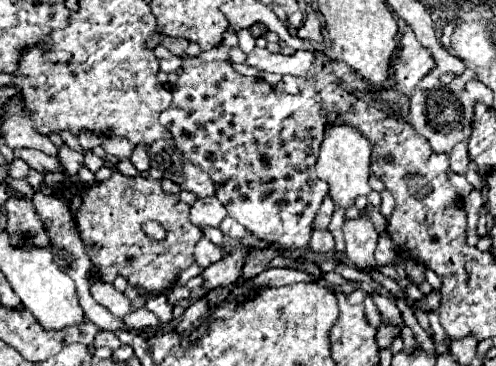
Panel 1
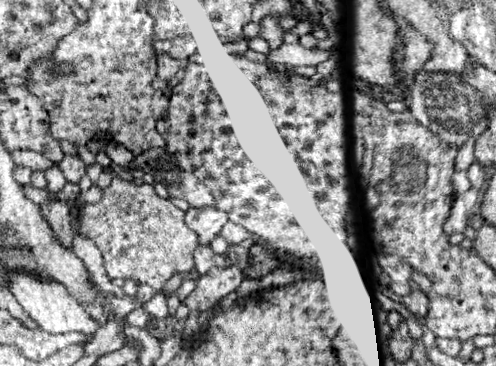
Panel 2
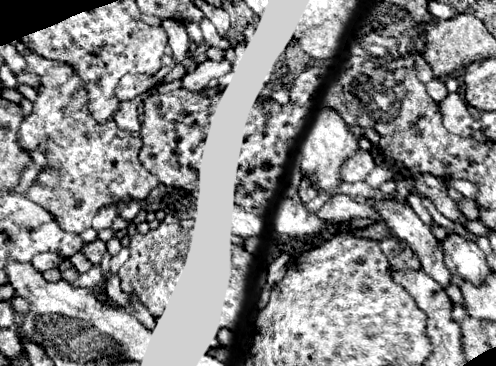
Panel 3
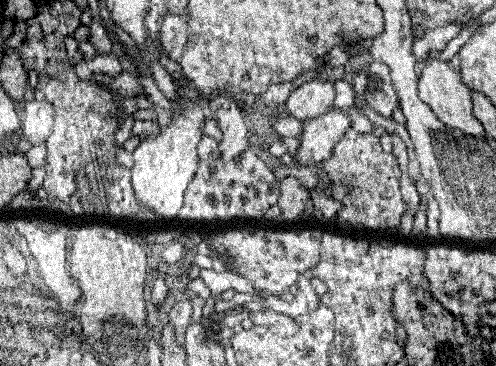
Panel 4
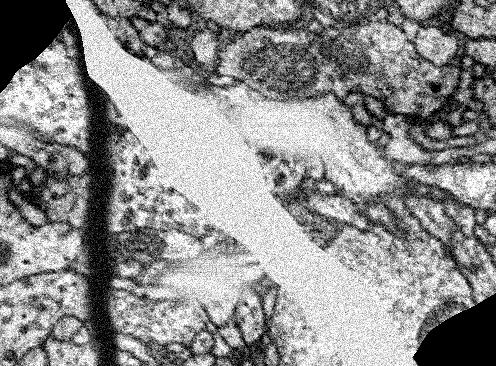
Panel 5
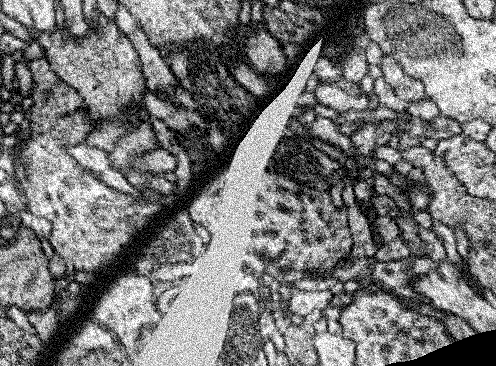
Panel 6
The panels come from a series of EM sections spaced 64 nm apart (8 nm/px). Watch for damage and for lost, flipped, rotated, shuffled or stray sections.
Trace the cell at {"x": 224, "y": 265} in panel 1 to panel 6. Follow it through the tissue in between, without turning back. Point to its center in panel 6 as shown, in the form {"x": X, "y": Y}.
{"x": 262, "y": 51}

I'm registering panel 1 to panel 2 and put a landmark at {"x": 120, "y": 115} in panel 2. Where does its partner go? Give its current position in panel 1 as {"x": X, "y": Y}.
{"x": 119, "y": 110}

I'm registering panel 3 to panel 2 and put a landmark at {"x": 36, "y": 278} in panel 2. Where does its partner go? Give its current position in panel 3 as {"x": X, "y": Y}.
{"x": 103, "y": 357}

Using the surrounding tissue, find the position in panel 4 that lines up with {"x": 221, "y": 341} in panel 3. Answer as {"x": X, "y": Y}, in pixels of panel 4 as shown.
{"x": 390, "y": 136}

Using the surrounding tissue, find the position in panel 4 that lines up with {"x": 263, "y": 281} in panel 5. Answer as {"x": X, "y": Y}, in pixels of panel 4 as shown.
{"x": 280, "y": 105}

